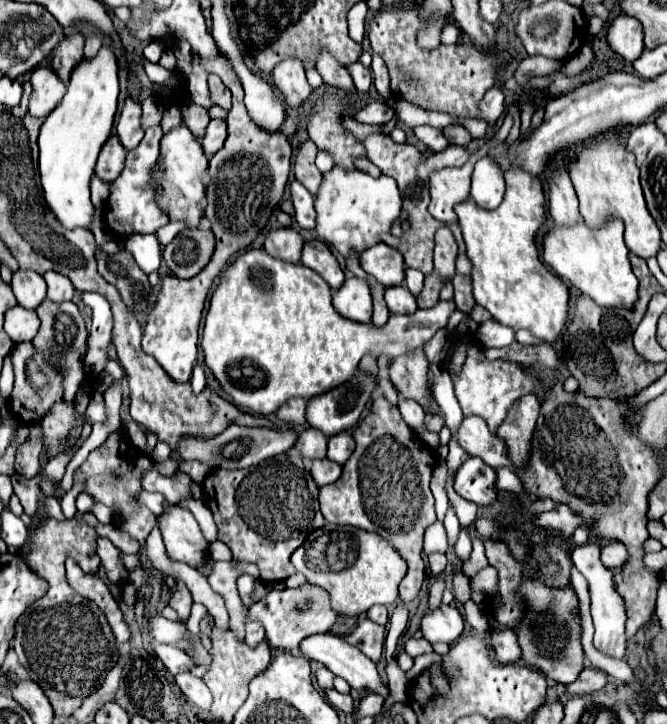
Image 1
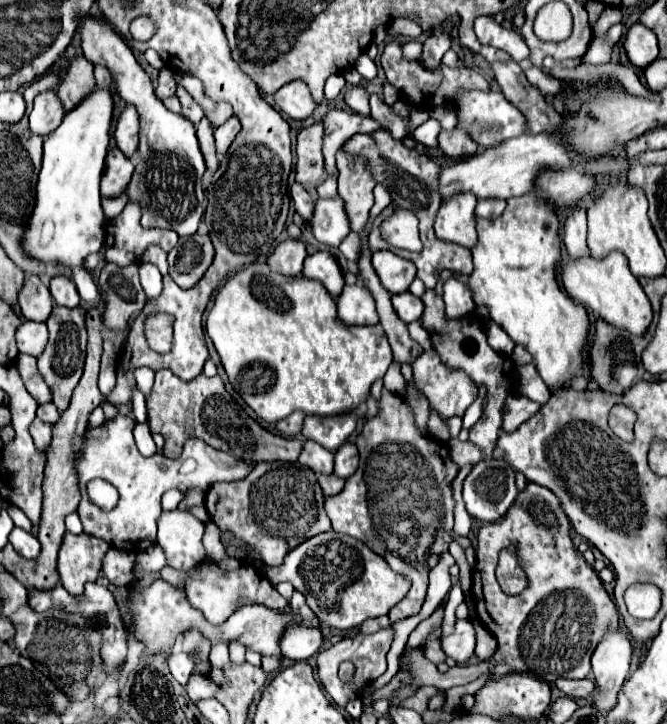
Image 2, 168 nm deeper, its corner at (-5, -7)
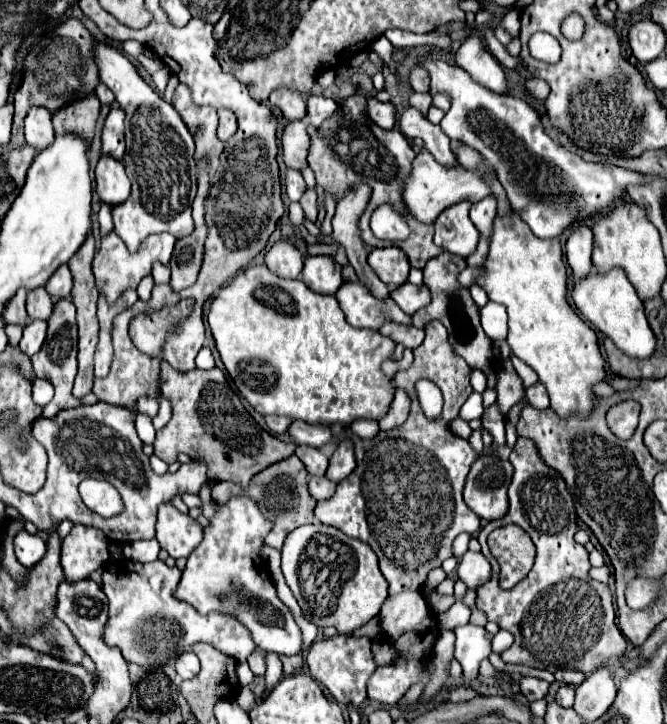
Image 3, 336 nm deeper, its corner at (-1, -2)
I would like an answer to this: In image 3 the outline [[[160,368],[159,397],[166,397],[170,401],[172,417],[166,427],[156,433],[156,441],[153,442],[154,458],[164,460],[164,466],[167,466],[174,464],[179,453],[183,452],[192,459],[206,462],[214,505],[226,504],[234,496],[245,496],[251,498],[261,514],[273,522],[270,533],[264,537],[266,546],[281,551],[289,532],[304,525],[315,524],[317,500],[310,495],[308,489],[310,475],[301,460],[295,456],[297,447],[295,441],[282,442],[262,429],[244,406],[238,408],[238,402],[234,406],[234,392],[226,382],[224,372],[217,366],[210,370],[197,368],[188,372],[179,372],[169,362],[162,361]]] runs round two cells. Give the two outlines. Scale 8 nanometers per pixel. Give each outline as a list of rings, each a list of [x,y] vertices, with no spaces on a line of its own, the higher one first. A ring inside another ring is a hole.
[[[162,361],[160,368],[159,397],[166,397],[170,401],[172,410],[171,419],[166,427],[157,431],[156,441],[153,442],[154,458],[164,460],[164,466],[174,464],[179,453],[183,452],[192,459],[201,459],[206,462],[211,483],[231,481],[246,488],[255,474],[268,468],[271,464],[295,455],[297,447],[295,441],[282,442],[262,429],[244,406],[238,408],[238,402],[234,406],[234,392],[226,382],[224,372],[217,366],[210,370],[197,368],[188,372],[179,372],[169,362]]]
[[[292,455],[286,458],[286,460],[280,460],[280,462],[271,464],[268,468],[255,474],[255,476],[250,479],[249,486],[246,486],[246,488],[231,481],[211,483],[211,497],[214,505],[226,504],[230,499],[234,498],[234,496],[251,498],[251,500],[257,504],[261,514],[263,514],[267,520],[273,522],[270,533],[264,537],[264,545],[266,544],[266,546],[271,546],[281,551],[283,542],[285,542],[289,532],[304,525],[315,524],[317,521],[317,518],[315,518],[317,500],[310,495],[308,489],[309,477],[310,475],[301,460],[295,455]]]

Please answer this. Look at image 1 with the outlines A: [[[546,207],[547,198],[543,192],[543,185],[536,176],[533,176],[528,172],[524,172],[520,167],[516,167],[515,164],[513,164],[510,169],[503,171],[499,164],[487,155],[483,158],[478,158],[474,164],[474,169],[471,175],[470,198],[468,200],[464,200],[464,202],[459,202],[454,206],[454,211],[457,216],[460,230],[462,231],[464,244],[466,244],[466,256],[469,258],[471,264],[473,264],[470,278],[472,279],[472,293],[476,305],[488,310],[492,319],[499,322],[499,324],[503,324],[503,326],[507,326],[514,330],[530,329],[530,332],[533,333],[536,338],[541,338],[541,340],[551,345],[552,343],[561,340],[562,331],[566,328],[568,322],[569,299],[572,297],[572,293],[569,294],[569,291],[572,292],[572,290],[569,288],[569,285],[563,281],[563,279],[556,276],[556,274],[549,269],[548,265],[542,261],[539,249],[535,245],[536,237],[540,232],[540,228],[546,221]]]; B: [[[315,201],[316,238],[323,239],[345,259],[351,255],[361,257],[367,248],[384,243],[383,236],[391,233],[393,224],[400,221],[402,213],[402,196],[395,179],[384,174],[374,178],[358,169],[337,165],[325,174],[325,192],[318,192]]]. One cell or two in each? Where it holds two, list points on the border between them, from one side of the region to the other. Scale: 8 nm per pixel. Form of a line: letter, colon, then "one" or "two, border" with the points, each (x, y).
A: two, border (504, 171), (502, 175), (505, 189), (499, 205), (493, 209), (484, 209), (470, 198)
B: one

